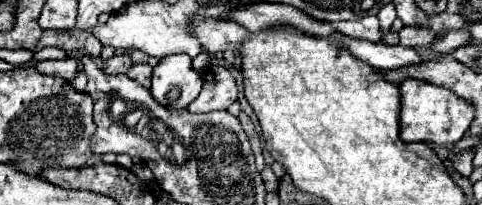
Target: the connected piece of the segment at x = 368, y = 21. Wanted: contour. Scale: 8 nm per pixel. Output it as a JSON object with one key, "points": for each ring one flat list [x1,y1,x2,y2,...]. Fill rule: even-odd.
{"points":[[366,17,360,21,338,21,338,23,330,23,334,31,348,35,352,39,360,39,360,41,370,41,376,43,382,39,380,35,380,21,378,17]]}

